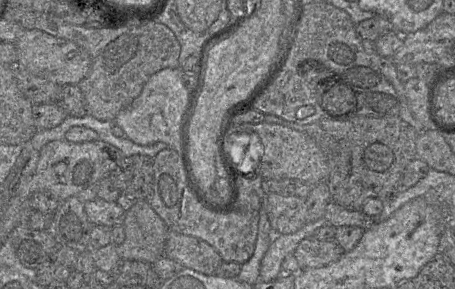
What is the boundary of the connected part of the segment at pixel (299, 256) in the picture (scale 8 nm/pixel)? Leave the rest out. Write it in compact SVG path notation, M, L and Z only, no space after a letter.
M313 236L304 238L293 251L300 269L318 268L338 260L343 248L334 240L317 240Z

